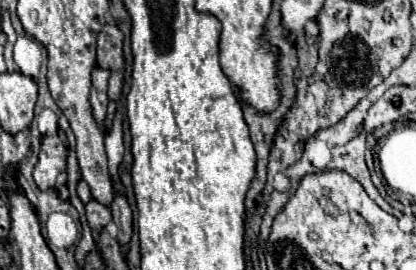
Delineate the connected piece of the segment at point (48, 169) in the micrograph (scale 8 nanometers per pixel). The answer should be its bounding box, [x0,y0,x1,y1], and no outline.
[34,135,66,191]

